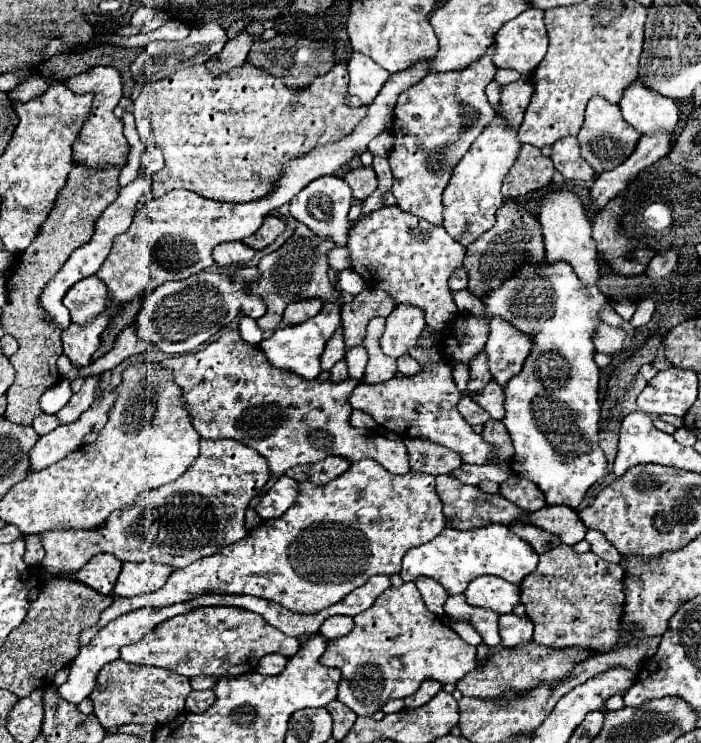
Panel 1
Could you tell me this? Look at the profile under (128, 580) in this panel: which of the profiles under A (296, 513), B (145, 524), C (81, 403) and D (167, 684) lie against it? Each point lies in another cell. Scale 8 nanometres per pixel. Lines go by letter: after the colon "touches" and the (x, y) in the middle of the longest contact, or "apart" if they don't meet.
A: touches (146, 592)
B: touches (150, 561)
C: apart
D: apart

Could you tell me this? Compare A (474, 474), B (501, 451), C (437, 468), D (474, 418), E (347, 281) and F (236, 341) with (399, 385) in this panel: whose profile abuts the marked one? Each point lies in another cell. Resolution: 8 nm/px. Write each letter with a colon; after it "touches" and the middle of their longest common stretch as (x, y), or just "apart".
A: touches (486, 463)
B: touches (492, 445)
C: touches (437, 444)
D: touches (461, 414)
E: apart
F: touches (350, 395)

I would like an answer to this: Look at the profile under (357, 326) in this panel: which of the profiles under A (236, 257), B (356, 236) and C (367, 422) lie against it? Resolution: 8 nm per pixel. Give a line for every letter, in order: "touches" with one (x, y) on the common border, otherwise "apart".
A: apart
B: touches (385, 292)
C: apart

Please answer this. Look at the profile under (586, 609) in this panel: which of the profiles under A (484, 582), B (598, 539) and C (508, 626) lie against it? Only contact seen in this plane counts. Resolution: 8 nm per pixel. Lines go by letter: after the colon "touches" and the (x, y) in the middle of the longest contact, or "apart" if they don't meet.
A: touches (519, 593)
B: touches (603, 559)
C: touches (533, 626)

